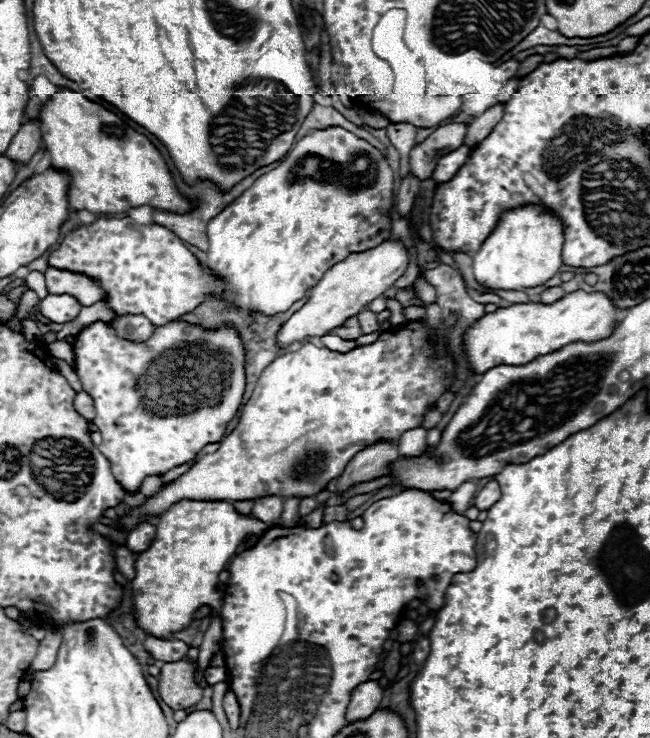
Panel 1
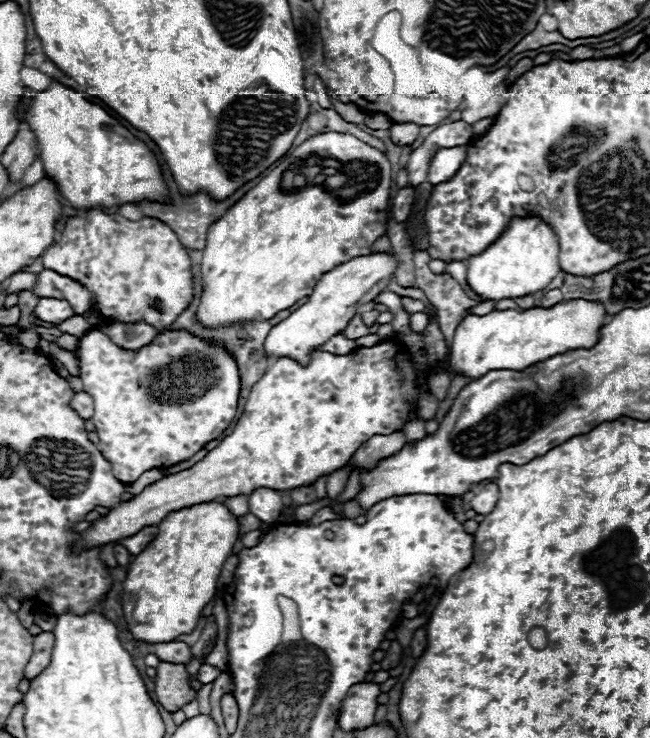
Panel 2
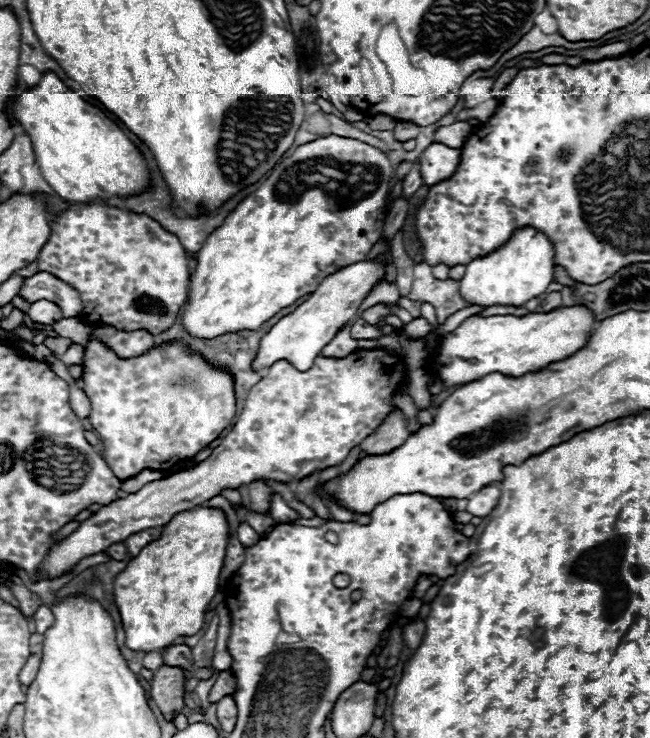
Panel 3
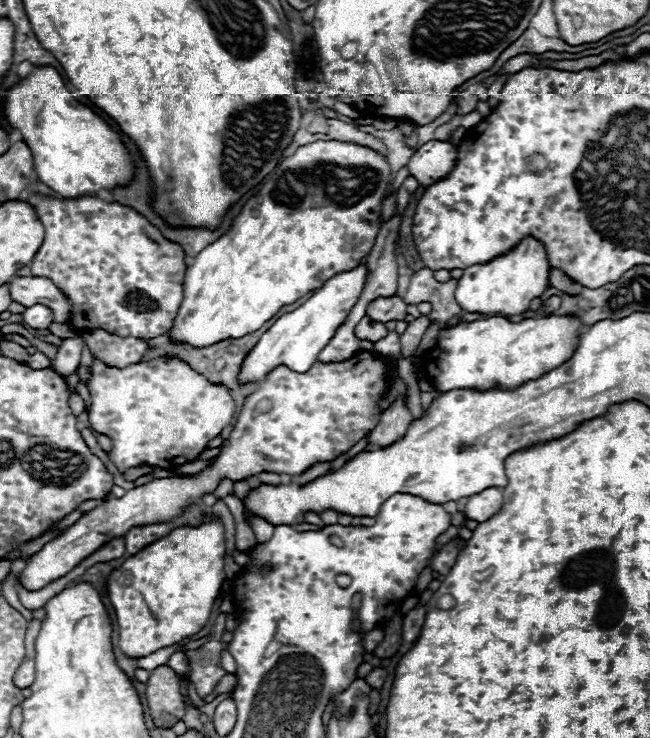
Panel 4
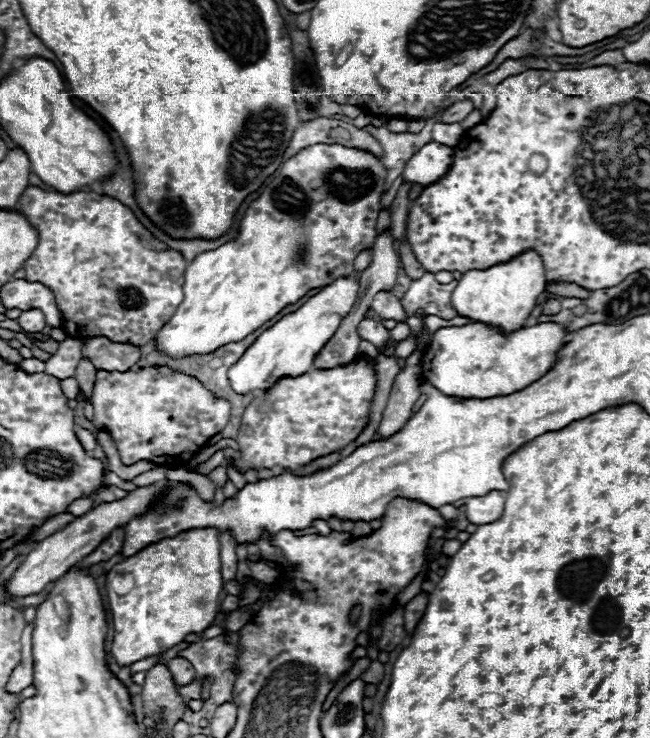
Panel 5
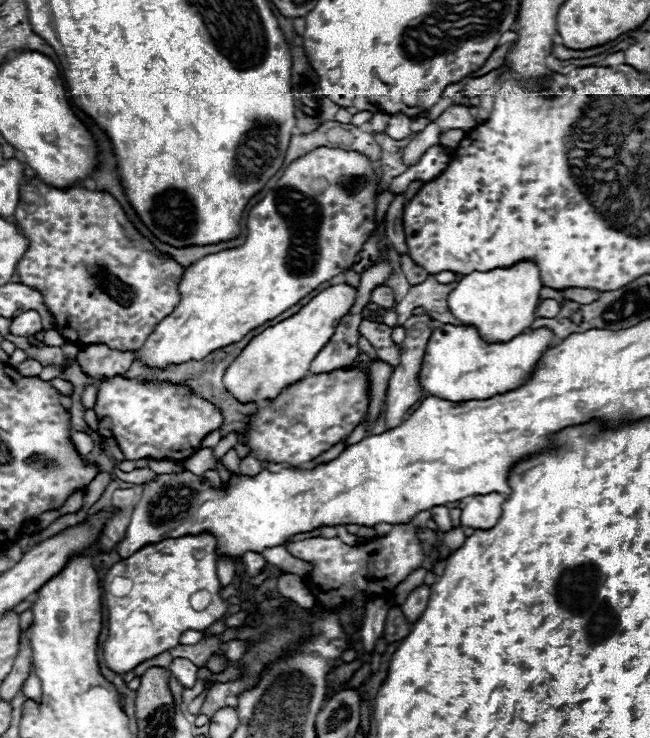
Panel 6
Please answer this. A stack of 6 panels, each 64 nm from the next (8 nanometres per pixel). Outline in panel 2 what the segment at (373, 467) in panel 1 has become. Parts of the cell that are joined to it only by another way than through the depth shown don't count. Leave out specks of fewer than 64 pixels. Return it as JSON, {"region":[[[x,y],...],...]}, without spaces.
{"region":[[[396,430],[392,434],[376,434],[370,440],[366,440],[354,454],[356,468],[372,468],[378,460],[388,458],[396,454],[406,444],[406,436],[402,430]]]}

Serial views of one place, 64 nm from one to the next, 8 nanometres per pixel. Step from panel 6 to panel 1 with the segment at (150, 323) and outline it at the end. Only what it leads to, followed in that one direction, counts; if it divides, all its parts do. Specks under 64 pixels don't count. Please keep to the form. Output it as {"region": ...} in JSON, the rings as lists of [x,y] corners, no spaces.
{"region":[[[100,216],[96,222],[88,226],[78,226],[70,234],[64,236],[60,246],[48,256],[48,266],[58,270],[68,270],[74,274],[84,274],[100,284],[106,292],[104,302],[118,314],[144,314],[154,326],[164,326],[172,320],[178,320],[182,314],[194,310],[206,294],[218,292],[220,284],[200,268],[194,254],[186,248],[186,244],[168,228],[160,224],[136,224],[130,218],[116,218],[116,216]]]}

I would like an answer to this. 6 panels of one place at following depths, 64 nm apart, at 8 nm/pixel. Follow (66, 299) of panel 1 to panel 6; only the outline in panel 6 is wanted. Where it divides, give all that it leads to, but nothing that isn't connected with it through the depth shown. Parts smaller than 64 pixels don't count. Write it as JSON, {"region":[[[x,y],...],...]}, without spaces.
{"region":[[[26,310],[20,316],[12,318],[10,334],[14,336],[32,336],[42,330],[42,318],[36,310]]]}

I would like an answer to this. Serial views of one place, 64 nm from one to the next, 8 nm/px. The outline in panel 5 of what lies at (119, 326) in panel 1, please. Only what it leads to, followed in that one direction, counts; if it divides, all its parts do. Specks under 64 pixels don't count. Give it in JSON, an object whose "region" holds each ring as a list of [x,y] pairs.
{"region":[[[88,338],[82,346],[82,358],[90,358],[96,370],[126,372],[138,362],[140,348],[130,344],[114,344],[108,338]]]}

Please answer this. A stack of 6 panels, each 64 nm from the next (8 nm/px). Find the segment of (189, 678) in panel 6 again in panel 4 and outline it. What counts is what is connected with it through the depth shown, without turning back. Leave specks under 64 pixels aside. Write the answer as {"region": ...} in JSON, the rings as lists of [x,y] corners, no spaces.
{"region":[[[174,652],[174,654],[168,658],[166,664],[168,664],[182,680],[190,674],[190,662],[188,662],[188,658],[186,658],[184,652]]]}

